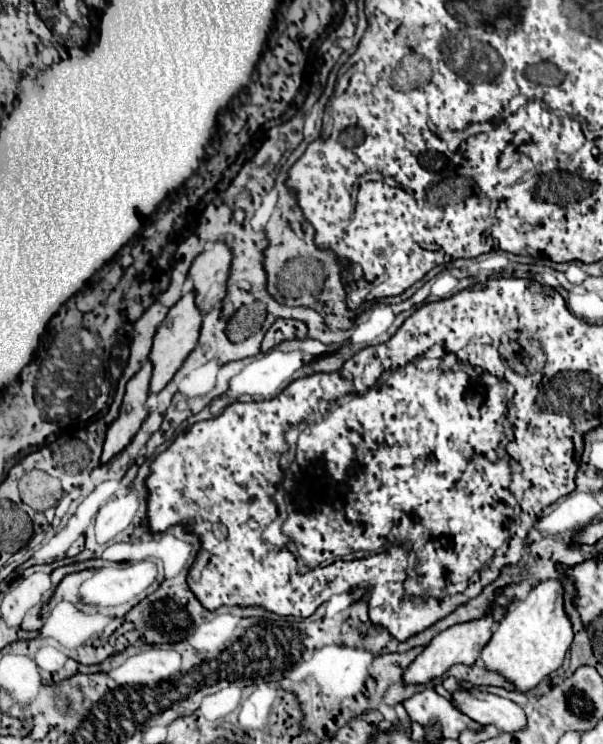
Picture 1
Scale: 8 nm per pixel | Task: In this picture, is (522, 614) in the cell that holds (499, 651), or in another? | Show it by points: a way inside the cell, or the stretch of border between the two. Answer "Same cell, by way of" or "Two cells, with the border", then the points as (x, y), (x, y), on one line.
Same cell, by way of (508, 633)

